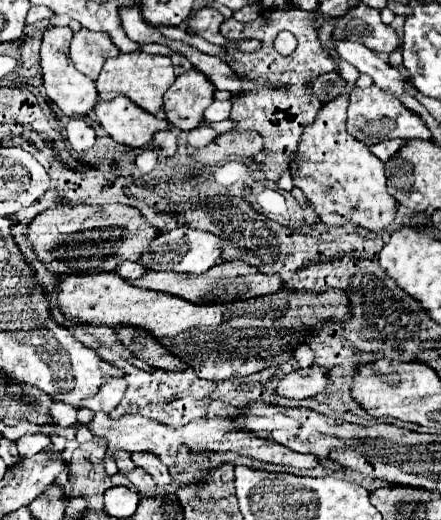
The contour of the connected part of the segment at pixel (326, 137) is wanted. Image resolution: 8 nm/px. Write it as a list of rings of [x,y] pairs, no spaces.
[[[333,18],[321,26],[319,39],[322,46],[330,53],[332,60],[341,68],[341,76],[347,82],[347,90],[339,98],[327,102],[315,122],[305,128],[295,160],[291,162],[293,184],[303,190],[307,202],[313,206],[319,222],[327,226],[345,226],[355,224],[369,232],[385,230],[393,224],[397,214],[397,200],[387,192],[385,186],[385,168],[383,162],[371,154],[363,142],[351,138],[345,130],[345,112],[349,94],[355,88],[359,72],[341,59],[334,49],[331,35],[339,18]]]

